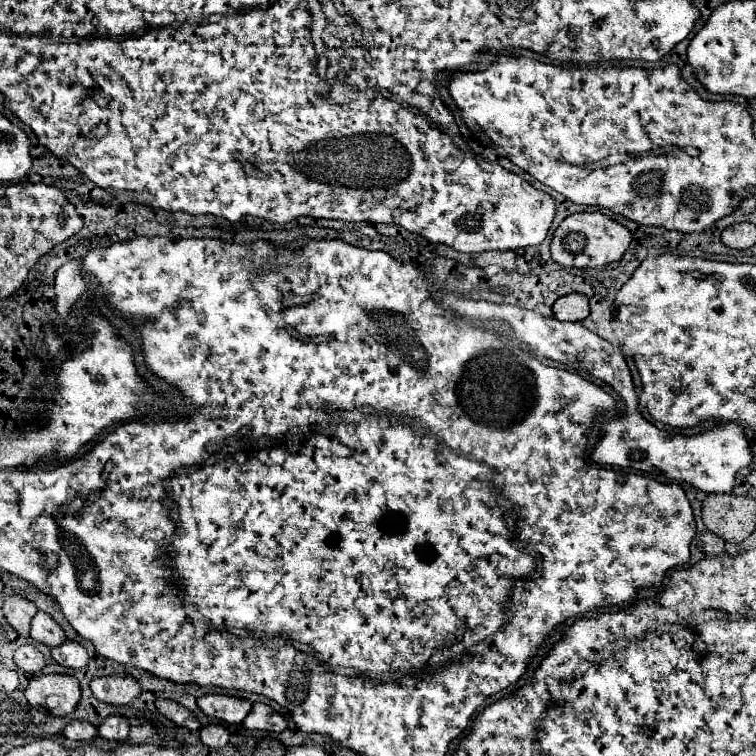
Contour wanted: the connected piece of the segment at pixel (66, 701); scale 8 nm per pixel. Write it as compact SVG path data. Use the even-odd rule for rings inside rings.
M43 674L29 682L25 698L29 700L31 706L47 714L67 716L77 708L81 698L81 688L73 676Z

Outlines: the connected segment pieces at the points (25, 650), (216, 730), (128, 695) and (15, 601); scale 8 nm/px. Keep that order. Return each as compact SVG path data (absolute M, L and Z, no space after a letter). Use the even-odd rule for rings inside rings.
M25 644L19 650L15 650L15 664L19 666L19 670L35 674L45 666L45 658L43 658L43 654L39 652L37 646Z
M209 724L209 726L201 728L199 736L207 748L221 748L229 742L229 730L219 724Z
M117 674L117 676L95 678L91 682L91 692L97 700L105 704L129 706L141 694L141 688L133 676Z
M9 596L9 598L5 598L3 614L5 614L7 622L15 628L15 632L19 636L27 638L29 636L29 624L31 624L33 616L37 614L37 608L31 600L27 600L23 596Z

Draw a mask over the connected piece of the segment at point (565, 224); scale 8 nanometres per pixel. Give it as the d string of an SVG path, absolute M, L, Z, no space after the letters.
M599 210L597 212L577 212L577 214L567 216L555 230L553 240L551 240L551 256L561 266L599 268L599 266L621 260L631 240L633 240L633 234L623 224L611 220Z

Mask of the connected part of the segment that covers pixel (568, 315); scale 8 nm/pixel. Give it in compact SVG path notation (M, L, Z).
M567 294L555 300L553 304L553 316L557 320L569 320L569 322L581 322L589 316L589 302L585 294Z

